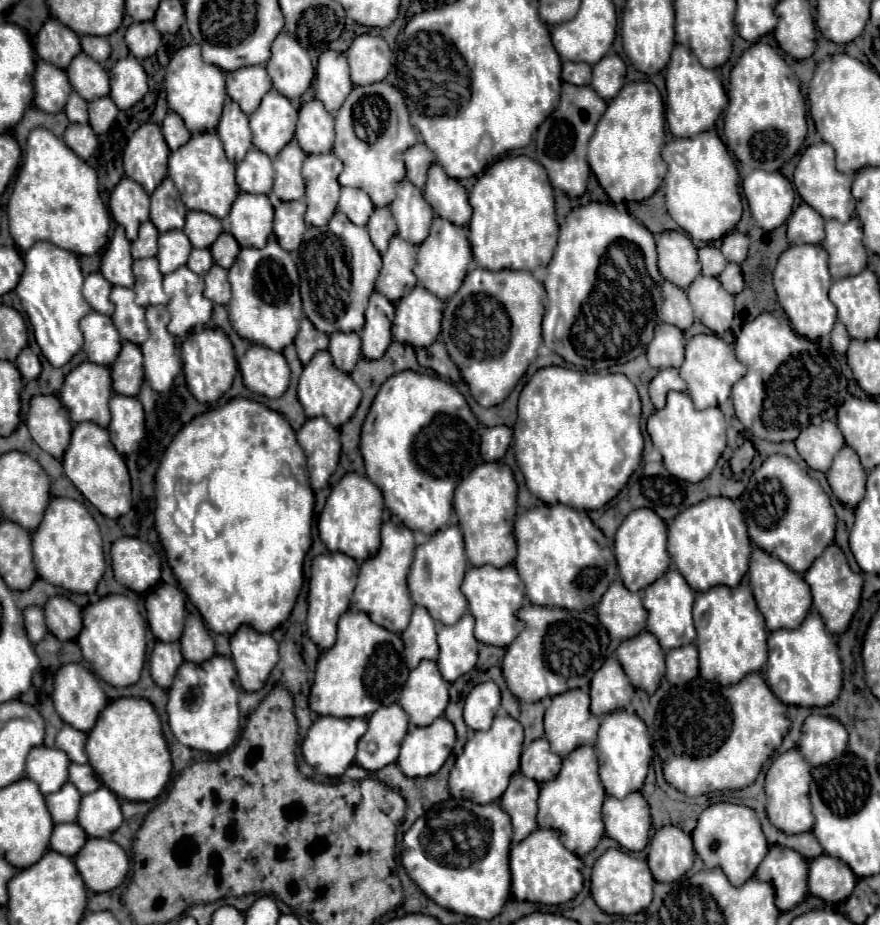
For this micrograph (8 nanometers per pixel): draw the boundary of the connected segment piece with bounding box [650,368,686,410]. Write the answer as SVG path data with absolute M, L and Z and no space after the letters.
M662 368L662 370L658 370L658 374L650 382L650 400L656 406L656 410L660 410L666 404L666 394L670 390L684 392L686 382L680 378L676 368Z

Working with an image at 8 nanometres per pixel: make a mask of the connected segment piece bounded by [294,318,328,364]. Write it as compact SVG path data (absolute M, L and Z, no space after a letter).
M302 318L294 344L296 344L298 358L302 360L302 364L308 364L316 352L328 348L328 336L324 332L318 332L314 324L310 324L308 318Z

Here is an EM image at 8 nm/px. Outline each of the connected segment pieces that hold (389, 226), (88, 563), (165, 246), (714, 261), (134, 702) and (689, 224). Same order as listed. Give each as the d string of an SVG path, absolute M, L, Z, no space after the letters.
M376 208L366 224L368 232L370 232L370 238L372 238L372 244L378 248L380 254L386 252L388 248L388 240L396 234L396 224L394 224L394 218L392 218L392 212L390 208Z
M72 498L50 500L42 524L32 534L32 550L40 578L78 594L92 594L106 568L98 524L86 506Z
M170 230L170 232L160 234L158 256L156 256L160 262L160 272L170 274L176 268L184 266L190 250L192 250L192 244L182 230Z
M704 246L698 250L700 264L702 264L702 274L704 276L718 276L728 260L722 256L722 252L716 246Z
M118 698L112 700L98 716L98 724L88 732L86 742L88 764L96 776L116 796L136 802L152 800L166 786L172 770L168 744L162 736L160 720L154 706L144 698Z
M706 130L694 138L674 138L662 148L662 158L668 164L664 192L672 220L696 242L714 242L726 236L742 216L742 200L736 164L718 134Z

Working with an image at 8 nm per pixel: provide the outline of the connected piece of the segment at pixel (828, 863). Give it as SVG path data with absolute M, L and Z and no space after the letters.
M822 854L810 862L808 890L824 902L846 900L852 894L854 884L856 876L850 872L848 864L842 864L842 860L834 860L832 856Z

